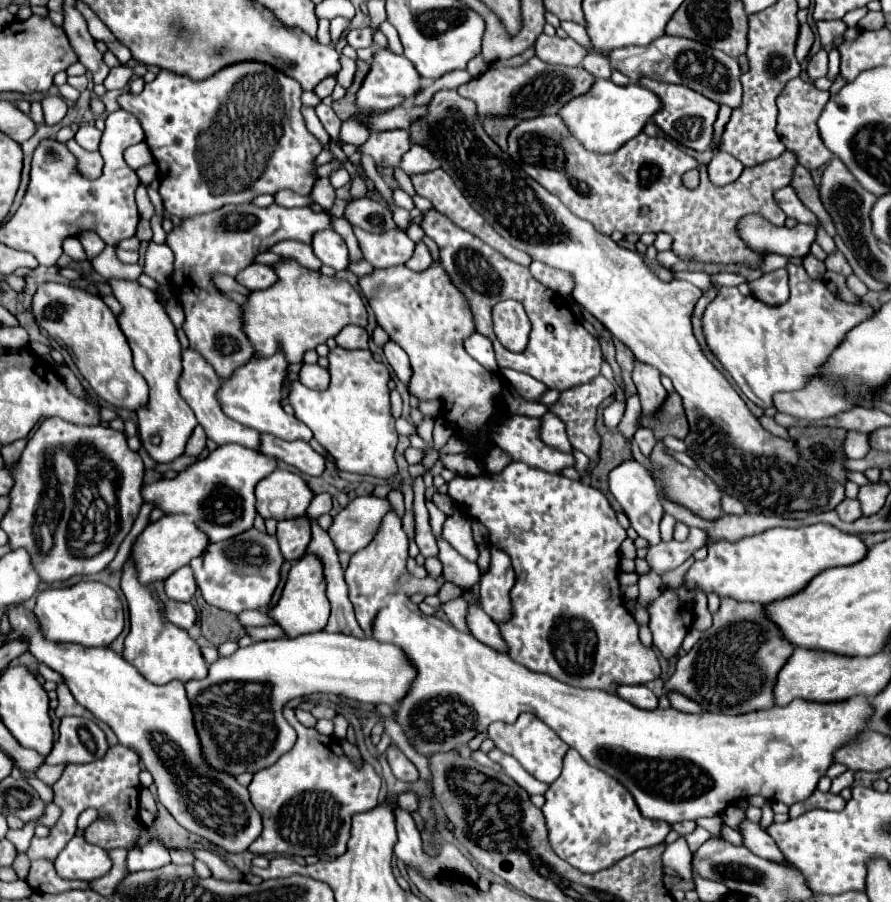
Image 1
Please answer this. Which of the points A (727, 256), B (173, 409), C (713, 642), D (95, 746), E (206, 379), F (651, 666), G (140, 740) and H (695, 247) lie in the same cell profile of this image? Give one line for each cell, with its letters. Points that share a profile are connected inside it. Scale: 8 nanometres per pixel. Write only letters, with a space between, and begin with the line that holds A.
A H
B
C
D
E
F
G

